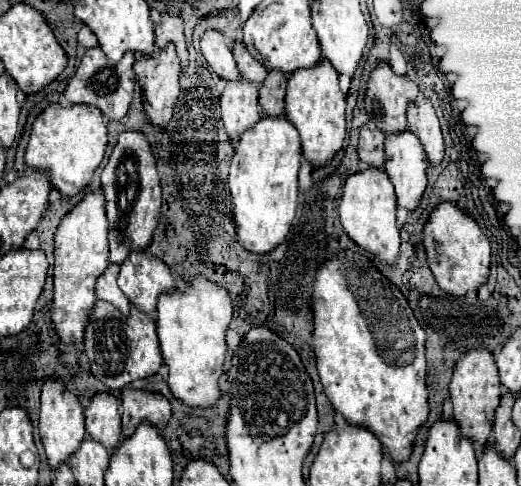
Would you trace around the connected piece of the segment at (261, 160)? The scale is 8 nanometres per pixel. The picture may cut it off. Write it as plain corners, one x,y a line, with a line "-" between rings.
283,114
279,118
269,118
261,116
259,122
251,128
245,130
237,142
235,156
231,160
229,168
229,190
231,190
231,200
233,200
233,220
237,226
237,236
239,242
251,250
251,252
269,252
277,244
281,244
291,228
291,222
295,218
295,208
297,208
297,172
299,172
299,162
301,162
301,140
299,132
295,126
289,122
289,118

